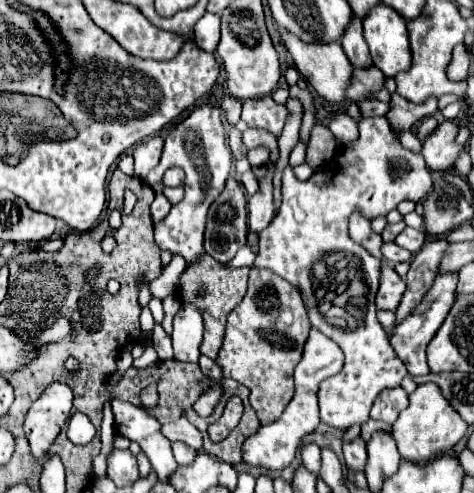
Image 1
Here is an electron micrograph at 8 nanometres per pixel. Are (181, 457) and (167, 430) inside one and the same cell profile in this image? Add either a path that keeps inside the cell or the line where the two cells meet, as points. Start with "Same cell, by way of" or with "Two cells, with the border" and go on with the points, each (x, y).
Two cells, with the border (171, 442), (175, 440), (183, 441), (184, 443), (186, 443), (186, 445), (189, 445), (190, 447), (192, 447), (192, 449), (195, 449), (197, 452)

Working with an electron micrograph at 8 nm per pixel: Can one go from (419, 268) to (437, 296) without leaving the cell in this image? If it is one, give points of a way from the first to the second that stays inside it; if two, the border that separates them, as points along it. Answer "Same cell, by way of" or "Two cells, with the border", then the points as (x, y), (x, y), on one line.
Two cells, with the border (405, 319), (412, 315), (416, 307), (422, 304), (424, 297), (427, 296), (428, 291), (434, 285), (436, 277), (440, 272)

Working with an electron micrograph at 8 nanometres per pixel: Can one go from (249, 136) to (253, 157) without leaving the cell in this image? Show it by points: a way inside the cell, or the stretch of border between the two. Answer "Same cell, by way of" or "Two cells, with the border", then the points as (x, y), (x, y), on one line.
Two cells, with the border (249, 150), (260, 146), (269, 149), (270, 159), (268, 165)

